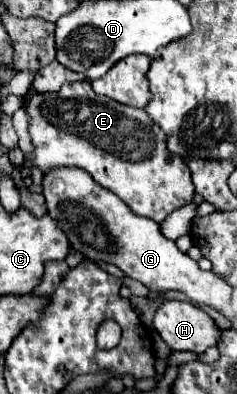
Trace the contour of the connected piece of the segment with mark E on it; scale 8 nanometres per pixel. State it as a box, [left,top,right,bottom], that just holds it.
[26,79,194,224]

